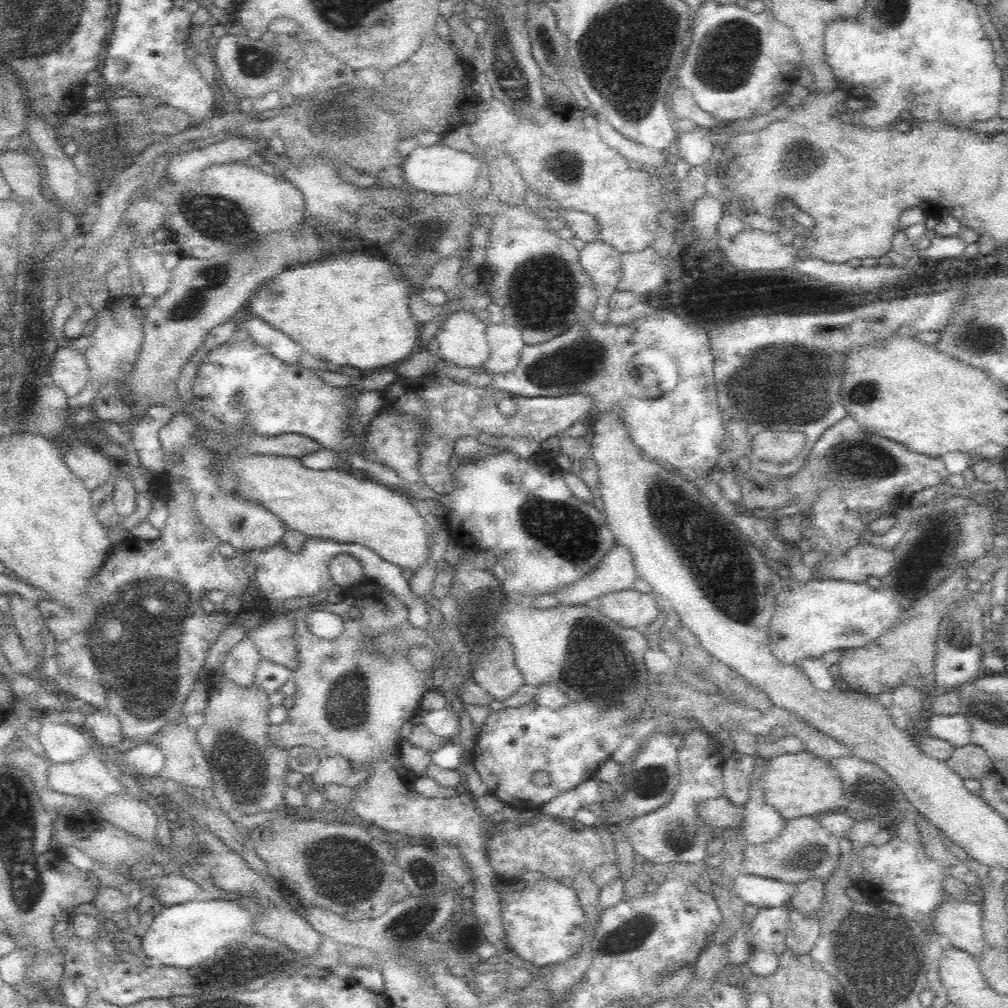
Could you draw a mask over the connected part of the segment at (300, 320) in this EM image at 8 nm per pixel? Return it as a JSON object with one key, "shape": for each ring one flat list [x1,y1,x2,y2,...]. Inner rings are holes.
{"shape":[[338,254,338,256,330,256,326,262,312,262,312,264,306,264,302,268,294,268,294,270,284,270,282,274,270,278,260,290,254,292,254,296,250,298,250,316,254,318,260,318,264,320,266,324,270,324,272,328,276,330,282,330,286,336,290,336,294,342,298,342,302,346,302,350,306,350,308,354,316,356,316,358,322,358,322,362,326,360,326,364,330,362,332,366,354,366,354,368,360,368,360,370,370,370,370,368,380,368,380,366,388,366,388,364,396,364,404,358,410,358,416,350,418,350,418,336,420,336,420,324,418,320,412,316,410,312,410,288,406,284,406,278,404,274,400,272,398,266,394,266,388,258,374,258,374,256,368,256,368,254]]}

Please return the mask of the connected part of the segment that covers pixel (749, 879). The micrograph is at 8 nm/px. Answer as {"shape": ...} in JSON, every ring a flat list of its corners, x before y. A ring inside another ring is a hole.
{"shape":[[740,874,734,882,736,896,740,896,746,904,754,904,758,908,788,908,788,902,796,894,796,890,796,884,762,876]]}

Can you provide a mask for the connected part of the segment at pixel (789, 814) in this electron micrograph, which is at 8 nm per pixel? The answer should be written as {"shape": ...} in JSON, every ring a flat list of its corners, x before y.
{"shape":[[806,750,772,758,764,770,762,786,766,804,770,804,776,816,784,818,786,822,800,816,816,818,826,812,838,812,844,804,844,782,838,770,832,770,828,760,820,760]]}

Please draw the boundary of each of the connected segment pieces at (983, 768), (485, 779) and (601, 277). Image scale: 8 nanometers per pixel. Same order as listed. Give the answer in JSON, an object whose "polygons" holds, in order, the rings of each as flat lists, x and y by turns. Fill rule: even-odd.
{"polygons":[[[976,744,956,748,952,756,946,760,946,764,962,780,982,780,984,776,990,776,996,772,996,766,988,758,988,754]],[[536,702,518,708,492,710,480,728,472,764,476,766,482,784,486,784,488,794,496,796,502,804,518,812,542,808,542,804,552,802,558,794,594,778,600,766,606,760,612,760,610,756,622,746,624,738,644,722,644,716,648,714,638,712,632,716,622,708,580,706,580,702,570,702,560,710,550,710],[542,770,550,776,548,788,534,784,534,776]],[[594,240,588,242,580,252,580,264,602,294,592,318,600,324,610,324,610,296,616,292,616,284,622,280,622,254,618,254,606,242]]]}

